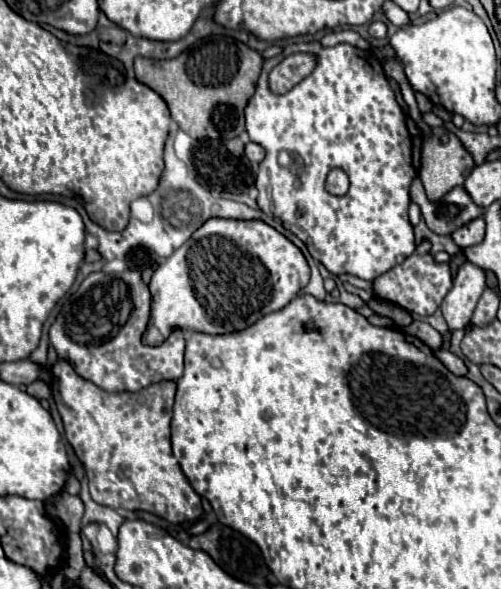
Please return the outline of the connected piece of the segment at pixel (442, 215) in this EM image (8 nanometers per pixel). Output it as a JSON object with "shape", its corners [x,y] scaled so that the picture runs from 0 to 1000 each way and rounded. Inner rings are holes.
{"shape":[[[836,299],[820,309],[820,340],[840,350],[840,363],[856,384],[876,401],[896,401],[932,377],[964,367],[964,353],[944,343],[924,316],[904,319],[876,343],[856,343]]]}

